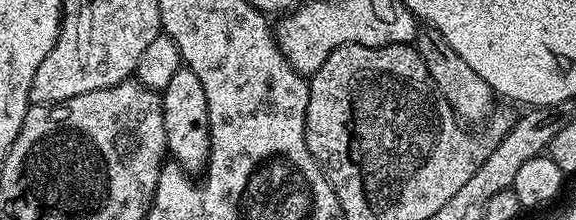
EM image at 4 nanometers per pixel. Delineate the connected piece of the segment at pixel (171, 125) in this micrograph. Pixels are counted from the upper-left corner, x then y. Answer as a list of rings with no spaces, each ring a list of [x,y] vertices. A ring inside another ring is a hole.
[[[182,65],[167,81],[164,91],[160,92],[163,105],[163,129],[165,146],[172,162],[178,163],[190,173],[204,172],[209,162],[209,118],[207,117],[207,97],[203,93],[203,81],[195,77],[191,68]]]

